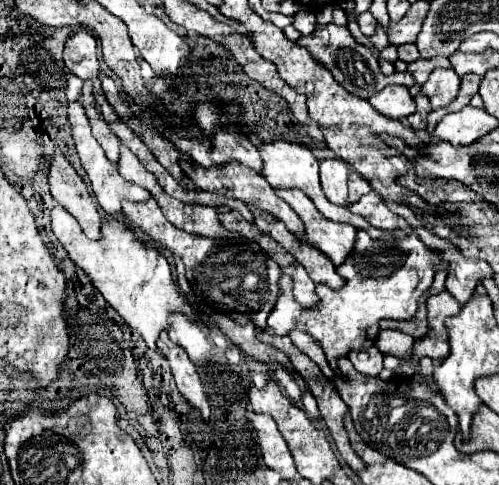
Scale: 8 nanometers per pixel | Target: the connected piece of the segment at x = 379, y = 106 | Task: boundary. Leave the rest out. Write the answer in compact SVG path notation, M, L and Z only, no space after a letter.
M385 86L369 98L369 104L387 118L399 120L415 112L415 102L405 86Z

